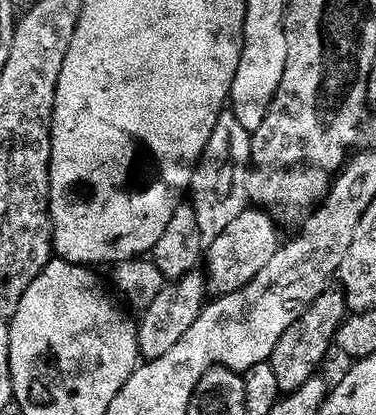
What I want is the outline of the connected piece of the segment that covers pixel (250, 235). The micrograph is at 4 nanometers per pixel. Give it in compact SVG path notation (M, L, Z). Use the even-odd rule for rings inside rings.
M247 208L228 226L228 231L209 242L204 253L204 276L206 288L215 298L227 297L229 293L240 293L245 285L252 283L280 248L279 226L269 213L257 208Z

